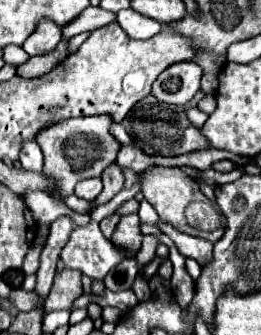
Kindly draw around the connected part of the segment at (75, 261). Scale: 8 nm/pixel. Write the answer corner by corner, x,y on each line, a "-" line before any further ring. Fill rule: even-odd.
136,182
130,190
120,190
110,202
96,207
91,212
91,221
88,226
76,226
76,228
74,228
74,232
72,232
72,236
70,236
70,240
68,240
68,244
64,246
62,256
60,256
67,267
78,269
93,280
104,280
106,274
108,274
114,266
118,266
122,260
126,260
126,258
132,256
128,250
118,248
118,246
114,246
114,242
110,242
108,238
104,238
104,234
102,234
100,228
98,228
98,222
101,222
102,219
113,214
126,200
134,198
138,190
140,190
138,182

